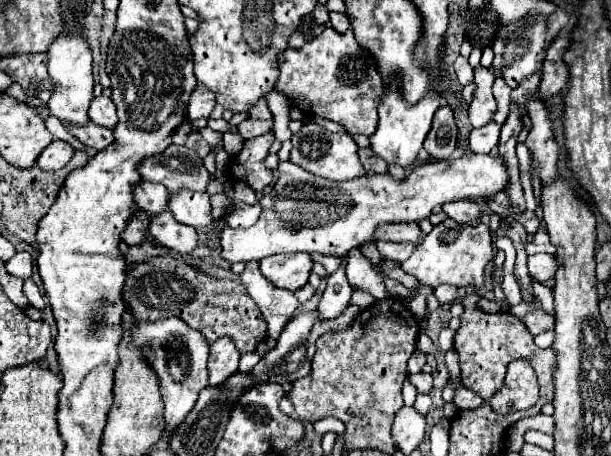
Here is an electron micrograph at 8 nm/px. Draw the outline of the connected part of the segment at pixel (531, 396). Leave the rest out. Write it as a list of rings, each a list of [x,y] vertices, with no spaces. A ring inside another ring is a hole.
[[[514,360],[508,366],[504,386],[492,397],[496,414],[528,410],[538,402],[538,382],[526,360]]]

